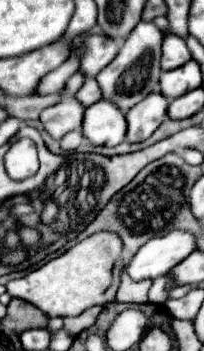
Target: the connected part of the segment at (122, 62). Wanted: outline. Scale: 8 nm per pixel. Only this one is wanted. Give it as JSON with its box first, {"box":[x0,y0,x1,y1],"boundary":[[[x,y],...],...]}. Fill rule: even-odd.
{"box":[94,21,164,111],"boundary":[[[140,21],[136,29],[126,37],[120,53],[116,59],[112,59],[110,65],[106,65],[94,79],[98,81],[102,89],[102,97],[112,101],[120,111],[132,109],[136,103],[140,103],[148,93],[158,91],[158,77],[160,77],[160,43],[164,35],[162,31],[148,21]]]}

